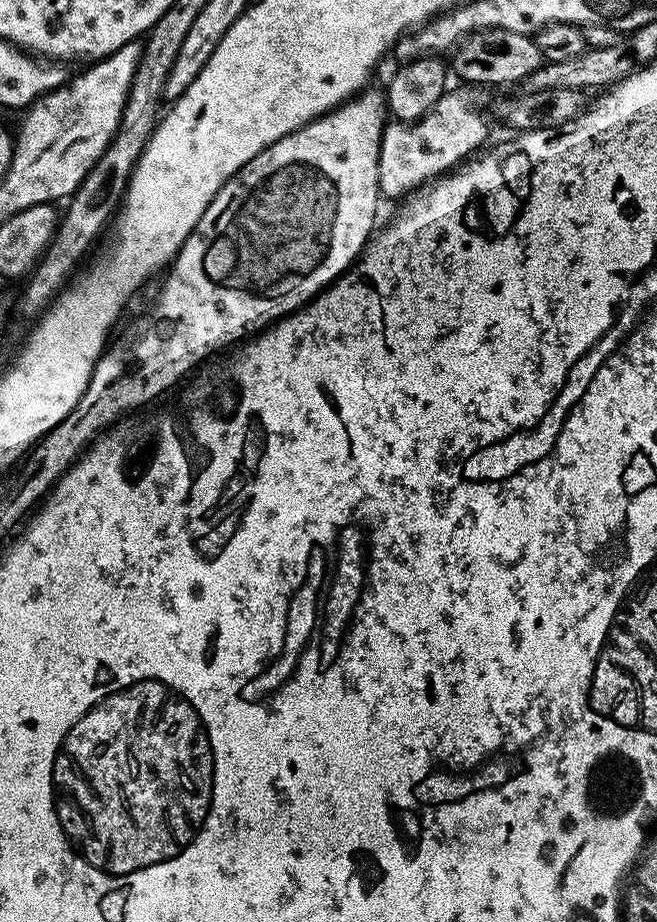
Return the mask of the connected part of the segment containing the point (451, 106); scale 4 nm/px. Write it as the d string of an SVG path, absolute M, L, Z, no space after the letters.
M461 83L459 87L446 90L433 108L412 123L404 123L398 119L385 123L384 137L380 140L378 154L378 186L381 197L385 201L403 201L409 194L465 163L469 157L485 147L484 139L488 136L488 116L484 111L488 108L489 89L469 83Z

